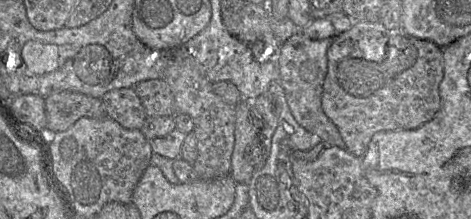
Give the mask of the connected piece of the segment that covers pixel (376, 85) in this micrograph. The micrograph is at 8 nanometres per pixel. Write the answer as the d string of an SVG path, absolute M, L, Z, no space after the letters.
M379 21L354 22L349 30L333 38L333 40L334 41L327 52L328 69L323 83L321 105L326 116L338 128L348 152L358 158L362 158L365 155L368 145L375 133L380 131L416 129L433 119L439 112L441 107L439 85L444 75L443 49L441 47L431 41L421 40L411 36L402 28L389 30Z

